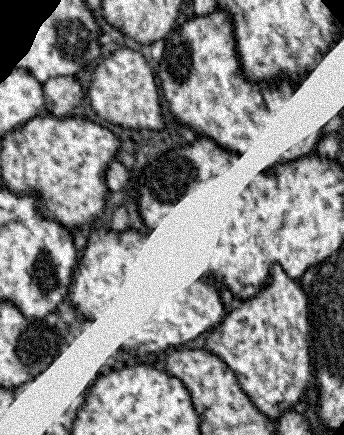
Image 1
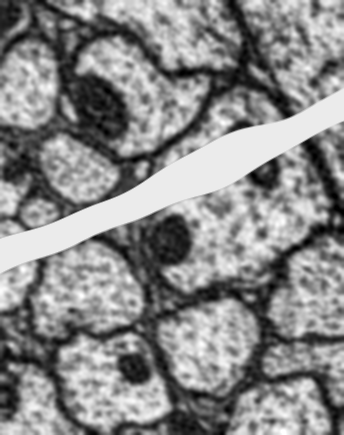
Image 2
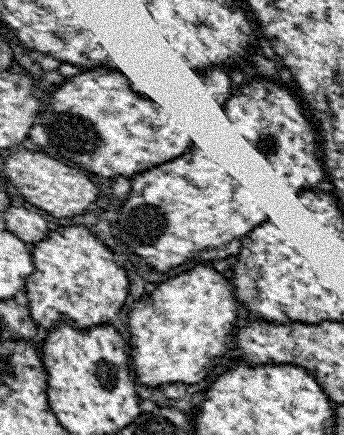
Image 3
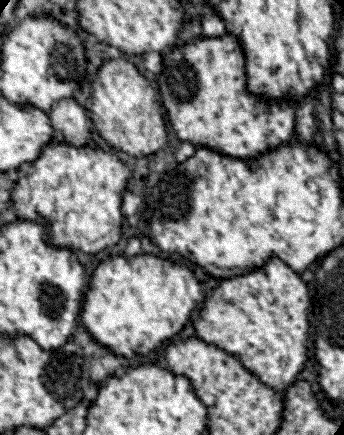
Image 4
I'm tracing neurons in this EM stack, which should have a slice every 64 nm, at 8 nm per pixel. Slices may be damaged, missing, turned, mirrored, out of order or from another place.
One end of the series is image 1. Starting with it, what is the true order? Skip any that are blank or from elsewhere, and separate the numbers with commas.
1, 4, 3, 2

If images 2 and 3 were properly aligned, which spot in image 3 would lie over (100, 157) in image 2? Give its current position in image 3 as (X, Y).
(71, 176)

